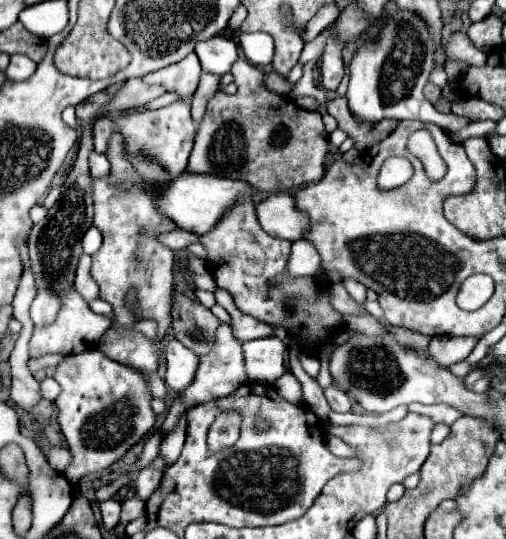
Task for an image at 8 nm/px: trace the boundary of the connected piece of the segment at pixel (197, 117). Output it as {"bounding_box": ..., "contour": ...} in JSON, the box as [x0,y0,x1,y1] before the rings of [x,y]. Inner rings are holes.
{"bounding_box":[191,74,219,122],"contour":[[[201,74],[201,82],[199,82],[199,88],[195,90],[193,98],[191,98],[191,116],[193,116],[193,122],[201,122],[203,120],[203,114],[205,114],[205,104],[207,100],[219,90],[219,76],[215,74]]]}

